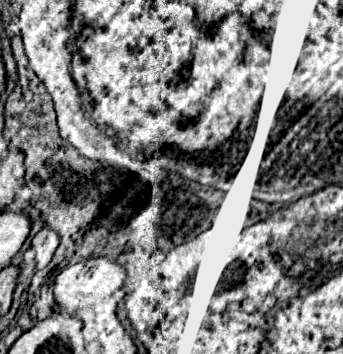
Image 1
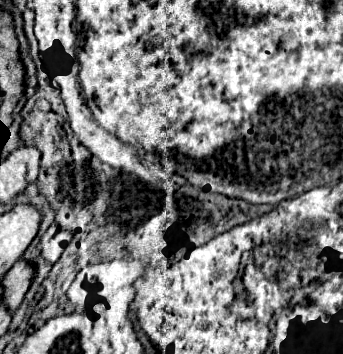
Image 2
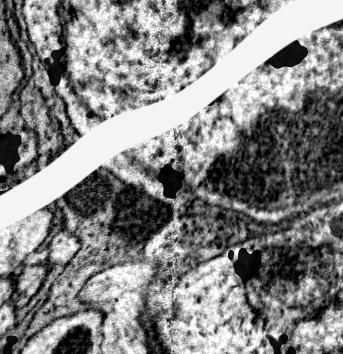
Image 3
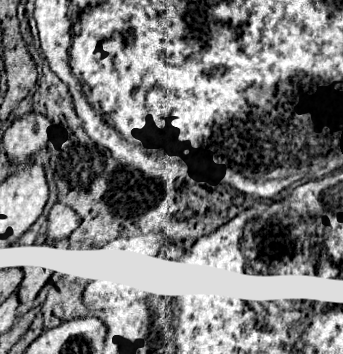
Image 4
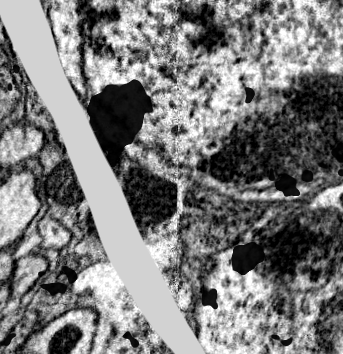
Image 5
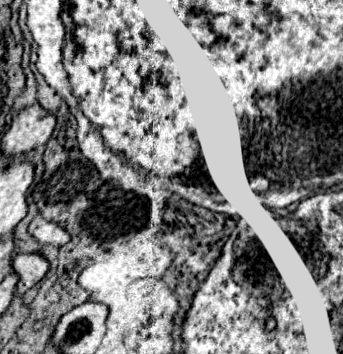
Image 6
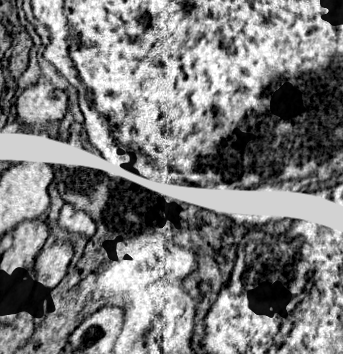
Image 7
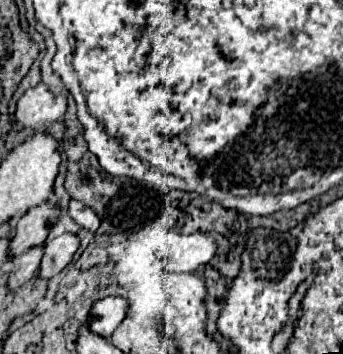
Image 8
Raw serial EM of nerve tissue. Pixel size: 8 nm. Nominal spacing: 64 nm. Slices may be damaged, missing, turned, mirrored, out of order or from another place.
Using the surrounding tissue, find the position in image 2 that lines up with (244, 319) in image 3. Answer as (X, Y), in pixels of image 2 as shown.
(237, 308)

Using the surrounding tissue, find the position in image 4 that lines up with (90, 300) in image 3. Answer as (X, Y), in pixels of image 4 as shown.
(86, 310)

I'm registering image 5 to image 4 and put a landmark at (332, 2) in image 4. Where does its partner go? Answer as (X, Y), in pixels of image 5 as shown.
(342, 0)

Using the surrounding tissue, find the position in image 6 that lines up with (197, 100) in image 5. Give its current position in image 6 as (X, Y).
(171, 112)

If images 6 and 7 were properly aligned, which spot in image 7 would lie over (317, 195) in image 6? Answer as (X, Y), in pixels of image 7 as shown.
(314, 184)

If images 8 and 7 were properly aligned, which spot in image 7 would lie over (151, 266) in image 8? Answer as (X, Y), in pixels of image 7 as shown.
(149, 274)

